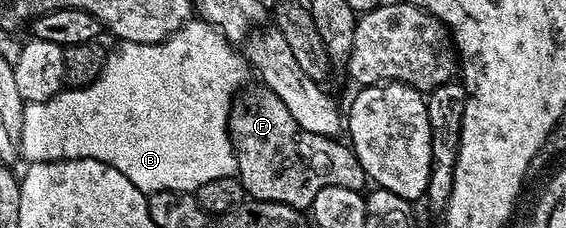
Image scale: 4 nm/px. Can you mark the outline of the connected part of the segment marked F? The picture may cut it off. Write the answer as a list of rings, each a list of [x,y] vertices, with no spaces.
[[[263,85],[256,86],[246,86],[233,100],[233,110],[229,112],[229,134],[233,136],[233,154],[237,156],[236,178],[240,179],[248,198],[279,201],[283,205],[309,209],[319,189],[338,187],[360,192],[366,190],[365,170],[363,165],[359,165],[359,157],[355,157],[348,142],[319,133],[307,133],[307,129],[303,129],[303,125],[299,125],[299,121],[287,113],[287,105],[283,105],[275,93]]]

